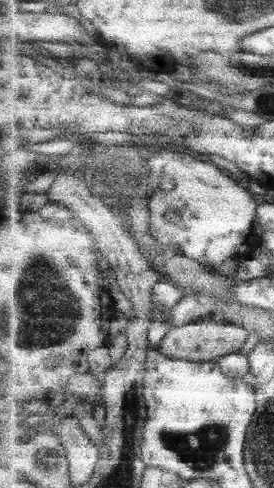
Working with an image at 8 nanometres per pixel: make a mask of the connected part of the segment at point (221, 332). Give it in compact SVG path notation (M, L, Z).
M210 316L186 326L172 326L159 350L162 353L166 353L166 356L174 357L178 360L219 362L220 358L226 356L226 354L240 353L240 350L248 342L250 334L250 329L246 329L244 325L221 321Z

